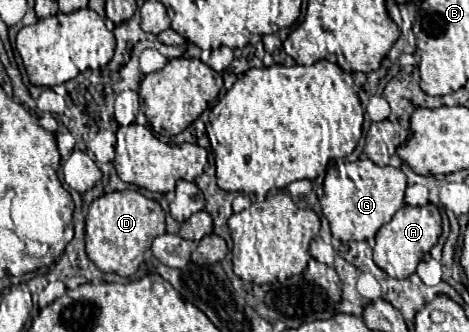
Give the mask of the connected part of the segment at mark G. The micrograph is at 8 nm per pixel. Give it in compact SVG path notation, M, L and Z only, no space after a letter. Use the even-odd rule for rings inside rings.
M345 157L340 159L334 159L334 163L328 168L328 173L324 171L322 174L326 174L326 179L323 182L324 196L320 199L320 205L322 205L322 213L324 217L328 219L330 223L330 229L332 229L332 235L336 239L340 239L342 242L349 241L367 241L371 248L376 244L375 236L376 231L388 223L394 213L404 205L404 189L406 189L406 175L400 171L400 169L394 169L390 165L386 167L378 167L374 165L370 159L360 159L356 162L346 162Z

